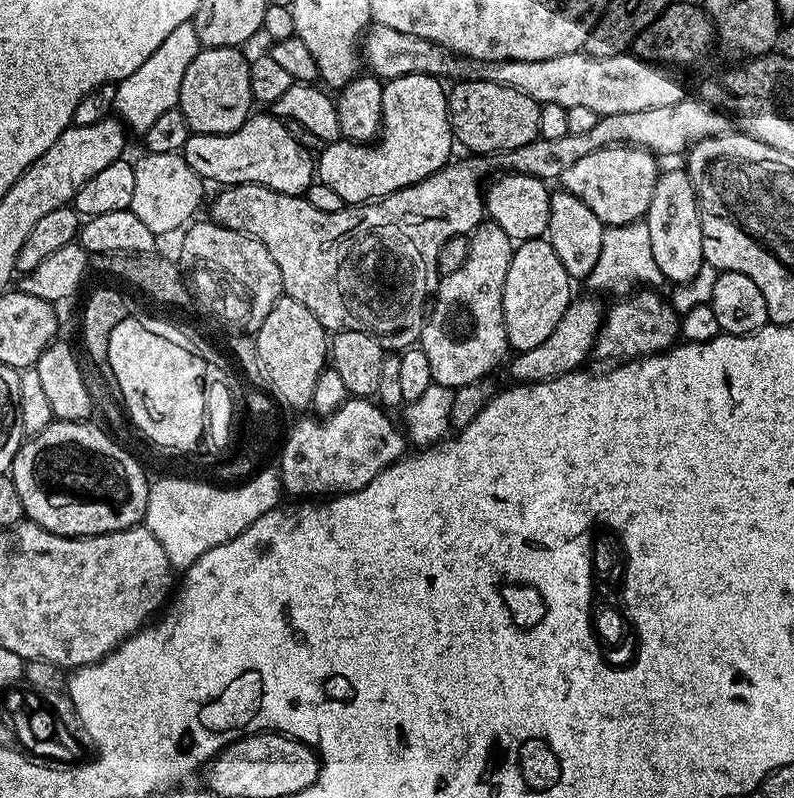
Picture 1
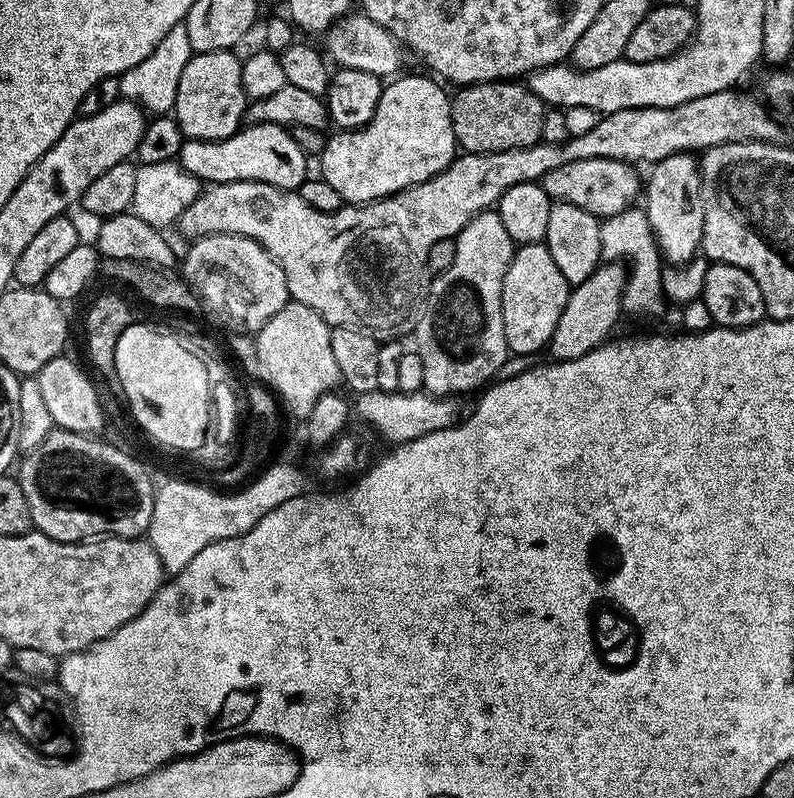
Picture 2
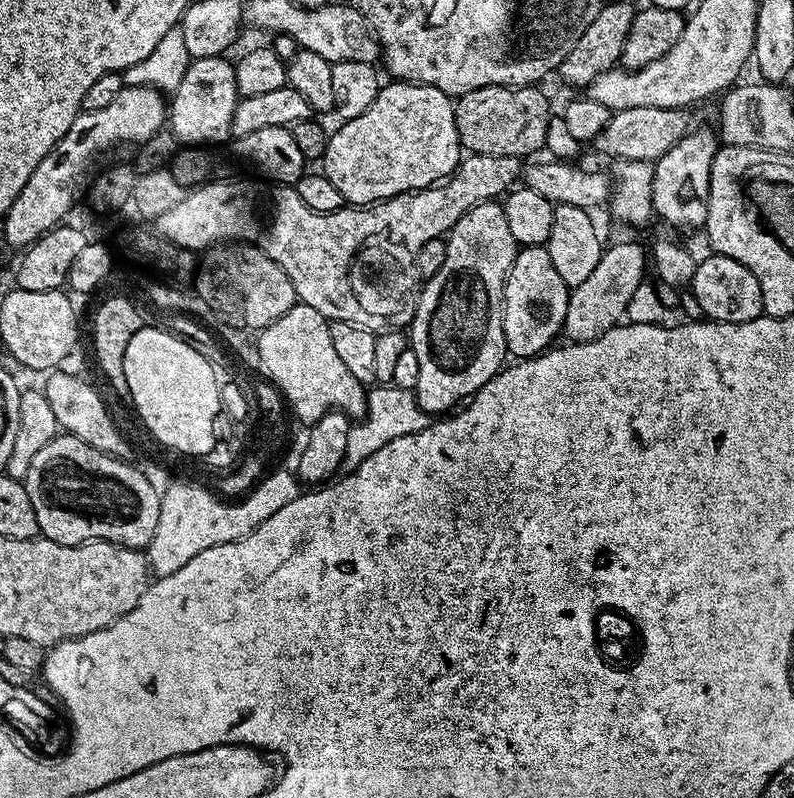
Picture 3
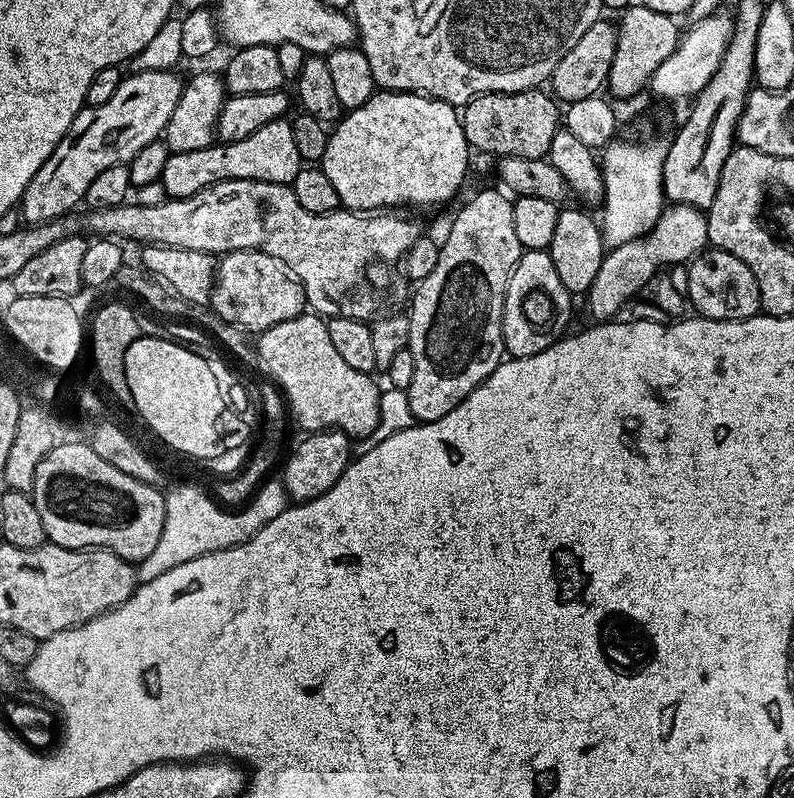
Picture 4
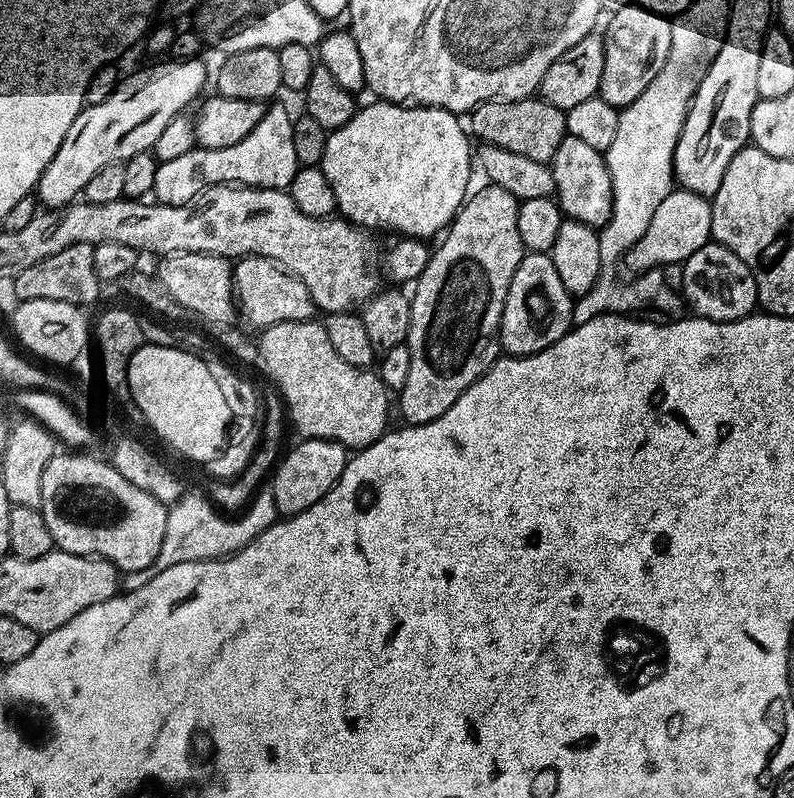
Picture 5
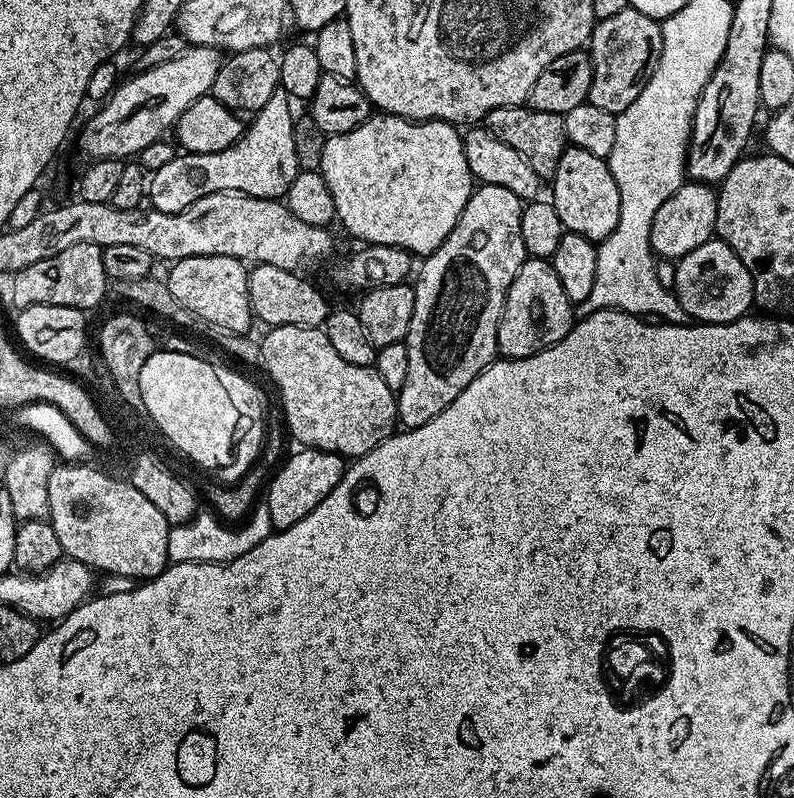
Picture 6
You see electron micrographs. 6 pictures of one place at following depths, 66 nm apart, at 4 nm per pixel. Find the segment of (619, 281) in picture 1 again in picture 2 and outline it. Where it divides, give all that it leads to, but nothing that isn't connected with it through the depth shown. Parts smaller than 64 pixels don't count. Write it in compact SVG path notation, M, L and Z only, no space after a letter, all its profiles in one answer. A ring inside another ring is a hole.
M640 208L620 211L601 221L599 242L600 256L606 262L627 262L628 282L624 288L623 311L634 316L658 318L665 314L667 299L661 282L664 259L657 246L656 235L650 226L647 211Z

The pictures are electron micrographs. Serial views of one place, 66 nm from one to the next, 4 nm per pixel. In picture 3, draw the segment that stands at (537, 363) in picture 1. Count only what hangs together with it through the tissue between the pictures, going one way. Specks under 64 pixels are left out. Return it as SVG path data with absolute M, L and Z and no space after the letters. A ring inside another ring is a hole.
M612 242L608 248L601 251L598 258L598 266L594 266L593 272L588 275L582 286L571 289L568 293L568 305L566 306L566 318L562 329L563 335L569 341L581 344L590 342L606 330L616 327L625 319L625 312L630 298L640 284L645 283L644 260L646 264L646 252L636 244L629 242Z

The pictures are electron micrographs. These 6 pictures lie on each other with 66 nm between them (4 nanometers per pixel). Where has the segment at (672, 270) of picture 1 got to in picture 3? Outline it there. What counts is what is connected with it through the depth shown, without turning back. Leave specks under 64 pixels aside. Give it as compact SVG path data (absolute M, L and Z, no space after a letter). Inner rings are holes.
M700 128L689 131L660 160L655 161L652 173L652 211L676 228L703 229L708 213L708 191L710 190L710 170L718 147L715 131Z

